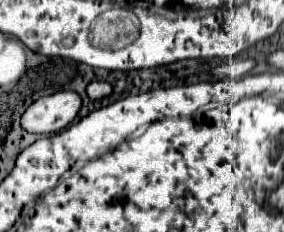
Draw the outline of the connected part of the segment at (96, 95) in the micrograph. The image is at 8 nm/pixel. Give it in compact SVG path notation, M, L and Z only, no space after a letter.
M93 81L87 85L87 95L89 99L101 99L105 95L111 93L111 85L109 83L101 83L101 81Z

